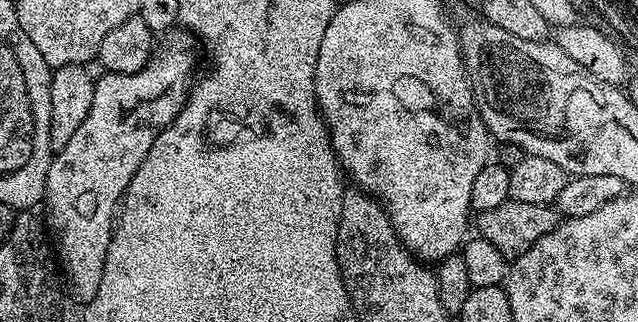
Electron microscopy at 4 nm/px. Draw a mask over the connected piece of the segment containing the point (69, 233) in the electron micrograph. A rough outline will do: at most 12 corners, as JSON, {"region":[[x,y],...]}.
{"region":[[176,29],[101,74],[44,186],[69,300],[105,273],[124,191],[190,99]]}

